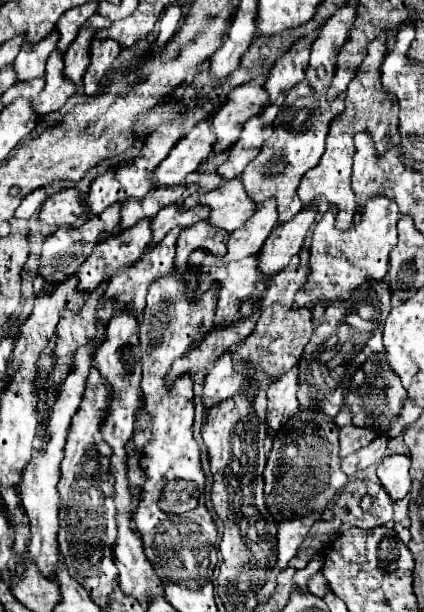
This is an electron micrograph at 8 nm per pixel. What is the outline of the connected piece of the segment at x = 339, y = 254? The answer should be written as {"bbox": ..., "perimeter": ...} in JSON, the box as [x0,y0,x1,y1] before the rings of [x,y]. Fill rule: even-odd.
{"bbox":[296,195,400,307],"perimeter":[[[388,195],[370,197],[358,211],[356,223],[346,231],[338,231],[334,219],[334,207],[330,207],[314,225],[310,273],[306,285],[296,293],[296,305],[312,307],[318,301],[332,303],[336,299],[348,299],[348,293],[354,287],[360,287],[366,279],[384,279],[388,273],[388,255],[396,247],[396,221],[400,219],[394,199]]]}

